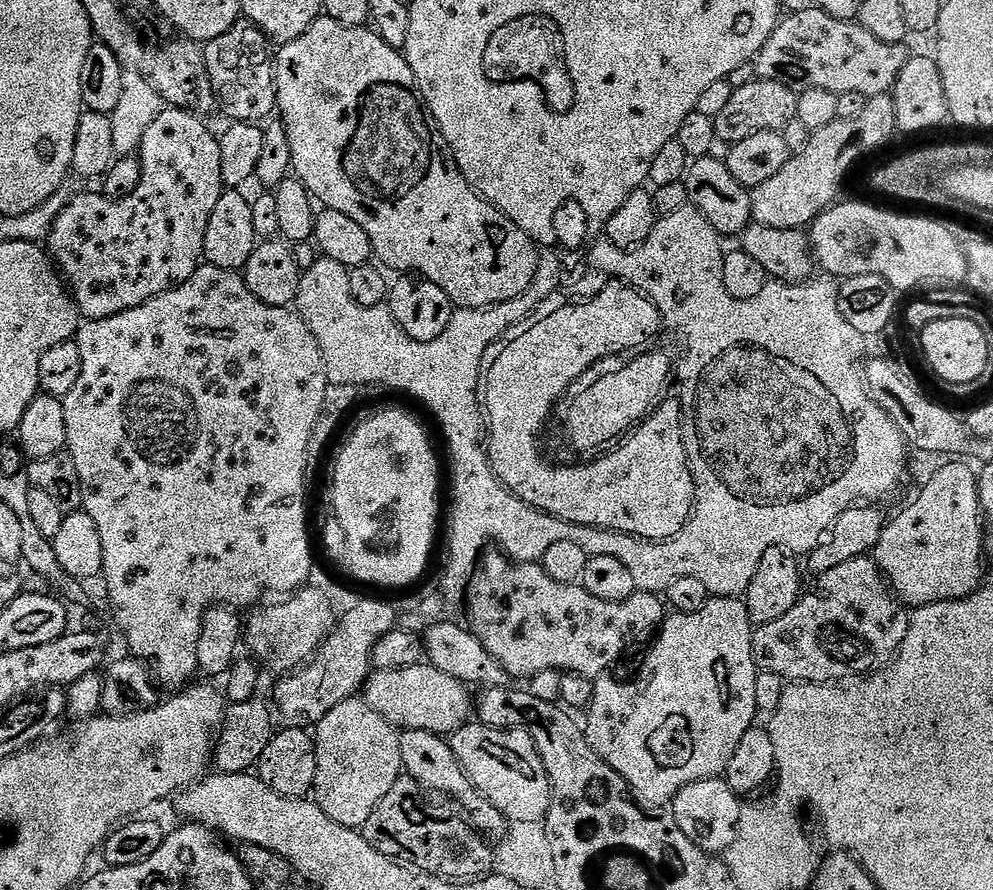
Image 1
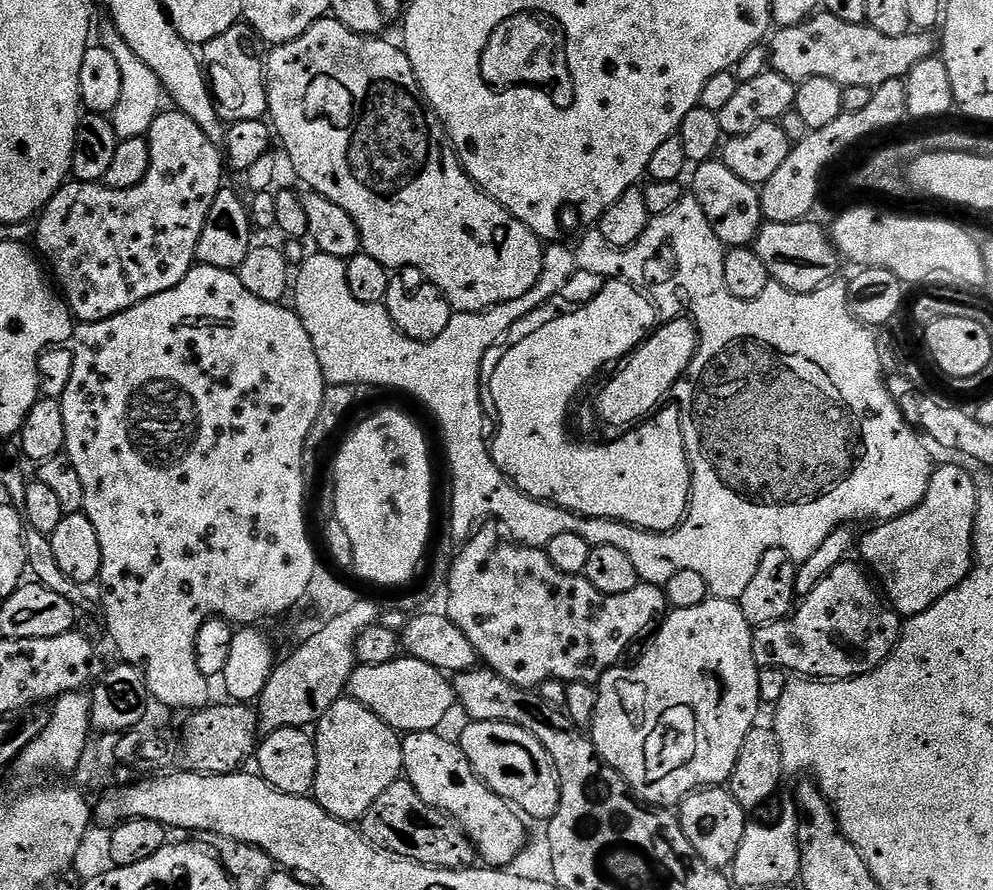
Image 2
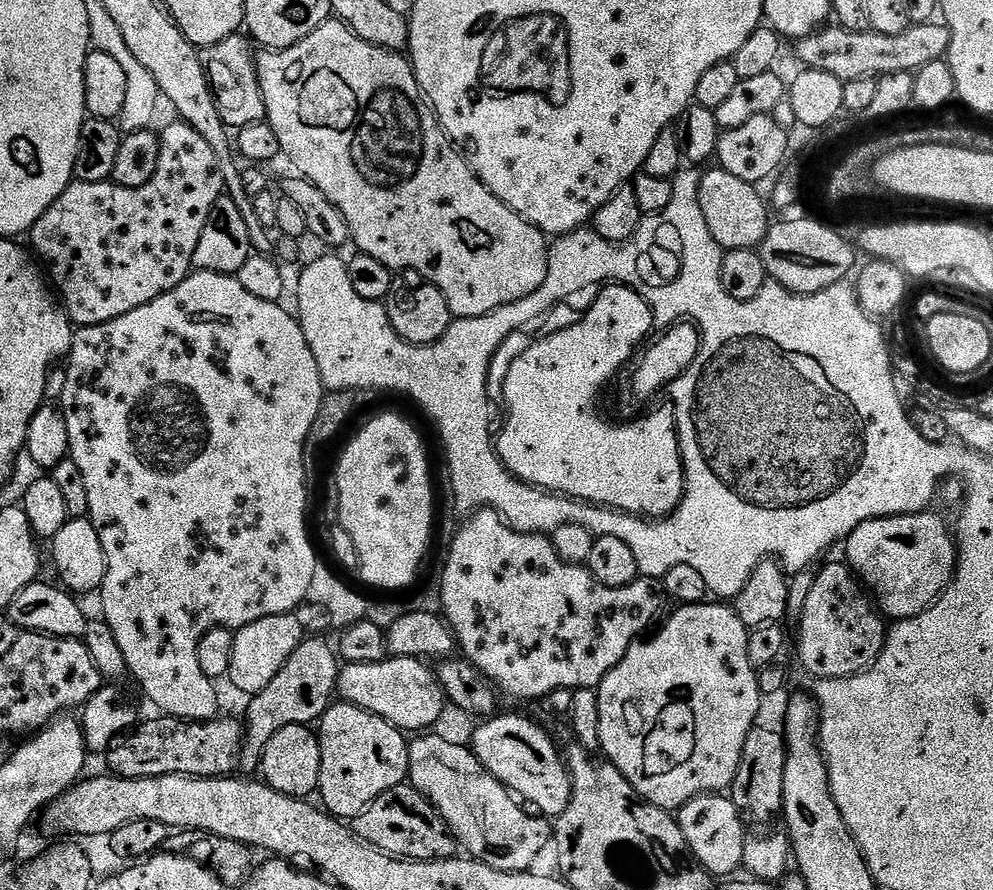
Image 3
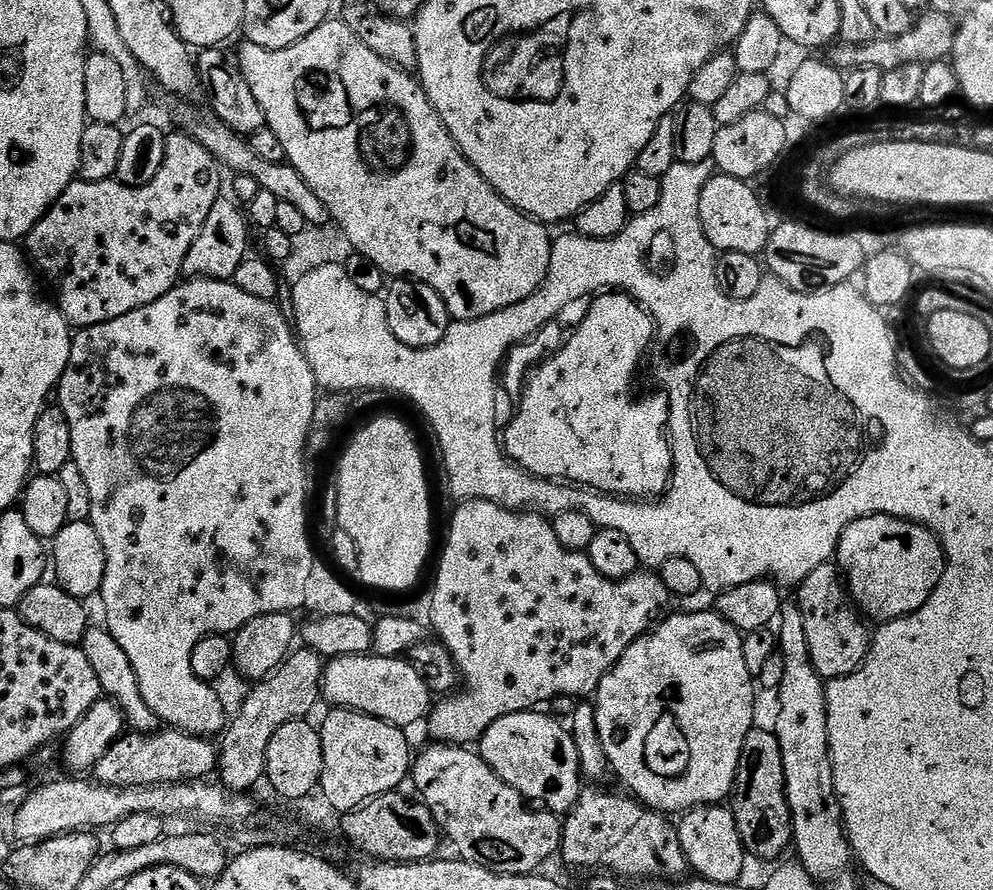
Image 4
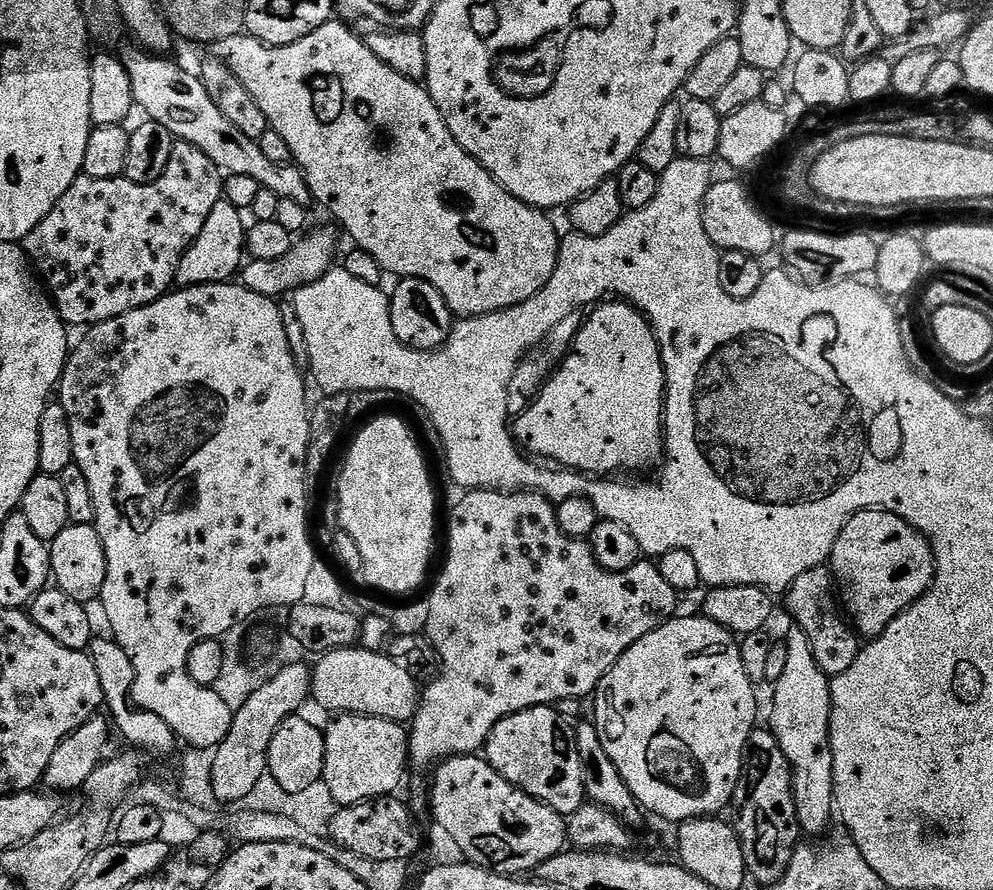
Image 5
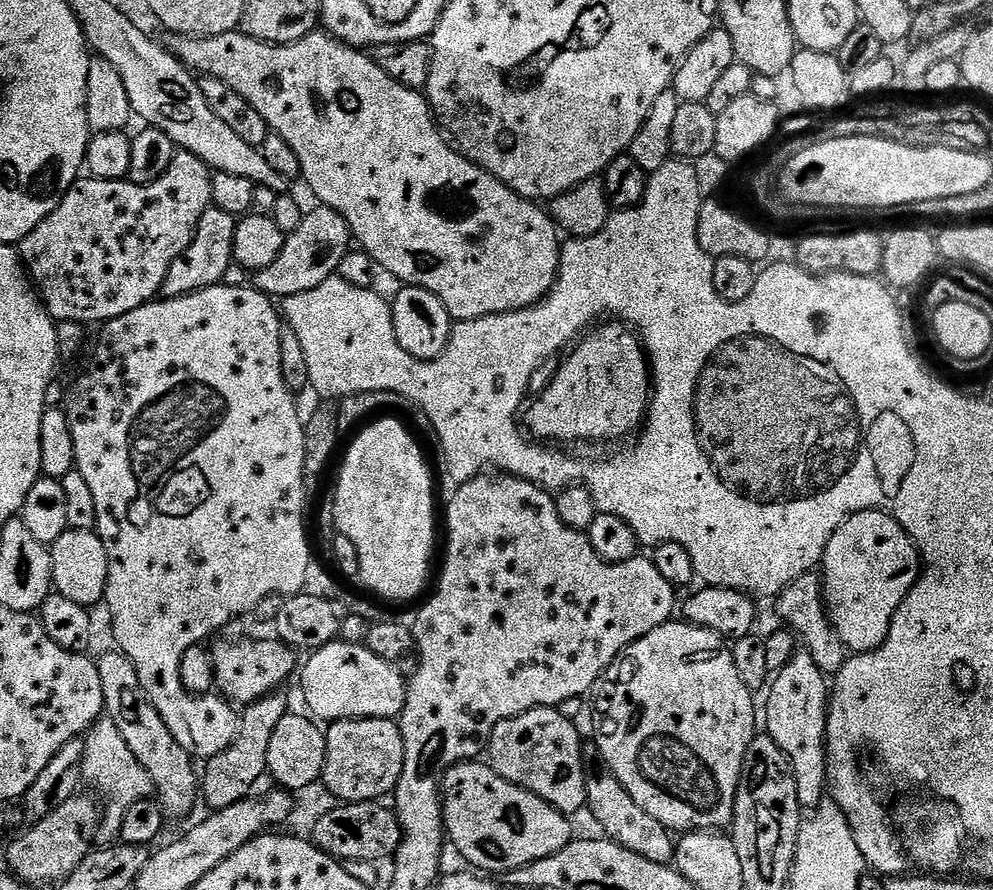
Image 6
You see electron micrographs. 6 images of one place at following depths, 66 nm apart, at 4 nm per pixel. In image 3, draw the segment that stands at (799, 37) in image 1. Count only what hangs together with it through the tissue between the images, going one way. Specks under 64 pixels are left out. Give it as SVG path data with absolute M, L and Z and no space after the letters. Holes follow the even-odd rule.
M943 22L912 23L902 34L878 34L874 31L855 32L839 26L825 26L819 32L795 41L796 56L804 68L826 70L839 80L853 80L867 76L882 77L886 74L915 73L930 62L945 59L950 46L948 25Z

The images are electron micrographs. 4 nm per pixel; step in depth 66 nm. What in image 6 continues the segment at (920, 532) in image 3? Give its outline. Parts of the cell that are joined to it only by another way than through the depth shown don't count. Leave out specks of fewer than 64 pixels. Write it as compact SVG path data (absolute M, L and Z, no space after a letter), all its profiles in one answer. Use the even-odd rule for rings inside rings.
M855 512L824 548L822 593L826 612L849 653L875 652L882 646L898 606L920 581L920 550L904 527L887 512Z

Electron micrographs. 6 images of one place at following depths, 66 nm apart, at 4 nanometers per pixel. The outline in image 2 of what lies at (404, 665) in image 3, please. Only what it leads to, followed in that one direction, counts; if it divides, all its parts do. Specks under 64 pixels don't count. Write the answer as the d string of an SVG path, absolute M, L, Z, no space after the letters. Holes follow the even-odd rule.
M397 658L382 666L359 665L348 680L346 692L401 734L437 731L444 720L443 712L454 704L449 677L434 666L411 658Z

